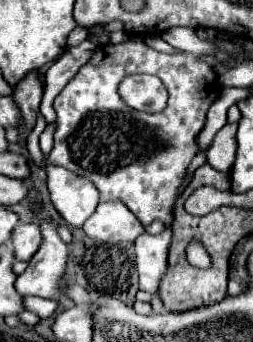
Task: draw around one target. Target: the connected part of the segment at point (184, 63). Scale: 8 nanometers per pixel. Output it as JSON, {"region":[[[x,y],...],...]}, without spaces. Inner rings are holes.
{"region":[[[176,26],[163,32],[161,37],[172,47],[177,48],[178,53],[169,56],[157,52],[137,38],[129,38],[127,42],[121,44],[97,46],[93,50],[93,56],[79,68],[79,72],[71,78],[71,82],[61,90],[61,94],[53,102],[53,108],[57,112],[57,130],[49,162],[53,166],[63,166],[91,180],[101,194],[101,202],[121,200],[141,220],[143,226],[151,224],[155,218],[163,220],[165,226],[171,226],[171,208],[177,200],[179,186],[185,180],[185,170],[195,156],[195,134],[203,128],[203,118],[211,102],[215,102],[215,98],[219,96],[219,82],[215,70],[199,60],[199,54],[213,54],[213,46],[201,40],[196,34],[196,29],[191,27]],[[137,72],[153,74],[161,78],[161,82],[165,82],[169,90],[167,110],[159,114],[139,114],[135,110],[129,110],[121,102],[117,94],[119,80],[123,80],[123,76],[127,74]]]}

